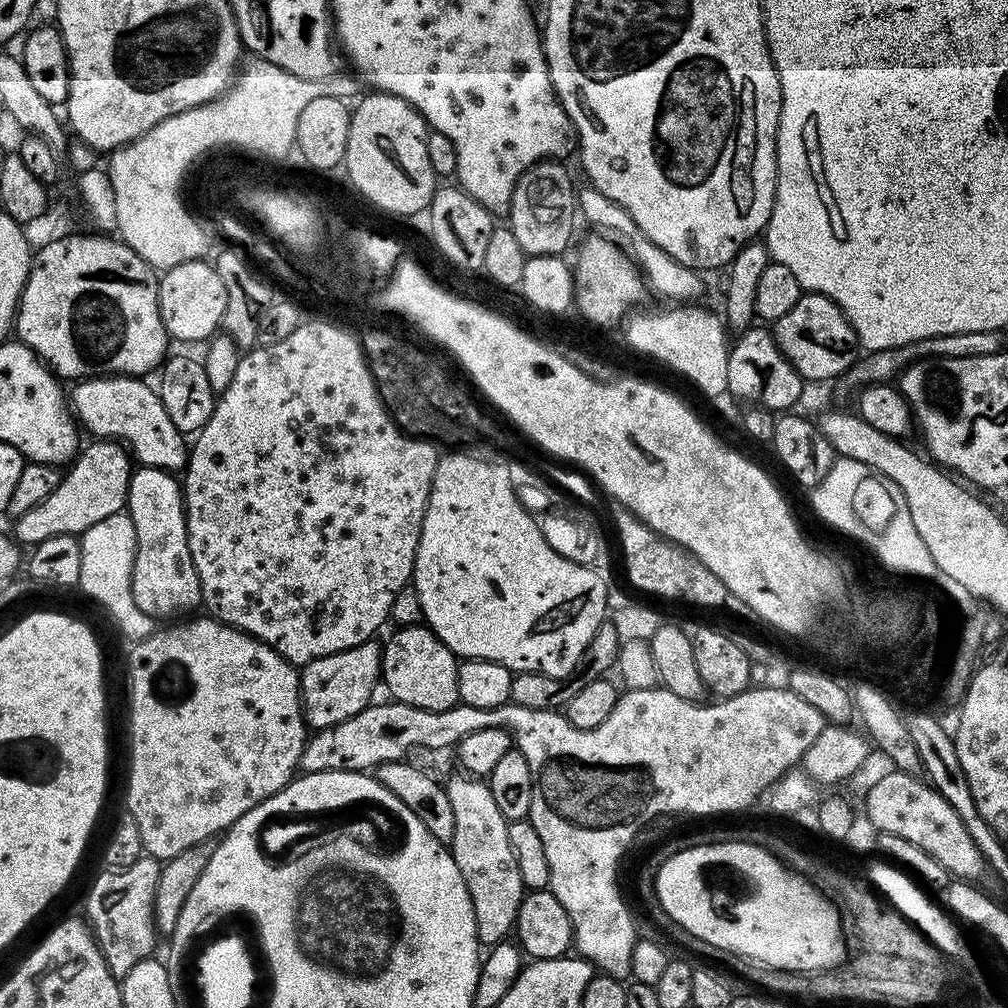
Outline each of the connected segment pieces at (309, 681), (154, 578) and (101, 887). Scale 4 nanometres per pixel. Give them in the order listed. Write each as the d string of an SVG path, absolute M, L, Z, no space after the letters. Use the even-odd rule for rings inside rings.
M375 639L362 642L350 650L342 650L338 654L326 654L322 658L314 658L306 665L299 669L300 673L300 705L304 711L304 723L309 729L319 730L338 726L338 722L346 722L346 718L354 718L362 709L367 708L373 703L374 696L372 691L375 690L376 684L381 683L380 675L380 654L381 645Z
M137 467L128 487L126 510L135 527L136 550L134 566L131 568L131 594L143 613L153 620L168 618L188 612L201 605L201 582L194 569L189 552L187 513L184 511L182 484L173 473L163 468Z
M143 855L134 866L104 870L92 884L83 915L88 921L96 945L104 956L106 966L113 976L122 978L140 960L153 955L152 947L158 941L154 918L154 890L158 890L161 861Z

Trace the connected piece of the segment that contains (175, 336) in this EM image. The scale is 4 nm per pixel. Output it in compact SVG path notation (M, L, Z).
M207 259L182 262L167 269L159 281L160 317L173 341L204 342L221 327L226 310L226 286L222 286L222 278L218 278L215 267Z

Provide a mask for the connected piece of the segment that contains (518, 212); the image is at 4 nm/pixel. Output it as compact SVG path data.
M545 162L527 168L514 186L512 200L506 213L511 228L525 257L559 256L567 253L572 240L572 227L578 220L578 192L572 189L572 176L560 162Z

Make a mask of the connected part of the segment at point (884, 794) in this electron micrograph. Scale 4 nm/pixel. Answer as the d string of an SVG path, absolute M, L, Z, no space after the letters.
M891 771L881 780L874 781L868 792L868 820L873 824L873 829L876 832L898 834L909 842L914 842L914 846L926 850L926 854L930 854L949 874L961 881L979 881L979 876L986 872L984 855L982 850L978 850L978 846L974 846L974 838L970 838L970 830L966 830L962 818L958 818L954 811L954 806L950 806L950 802L946 802L946 798L942 798L942 794L938 794L927 779L910 772Z

